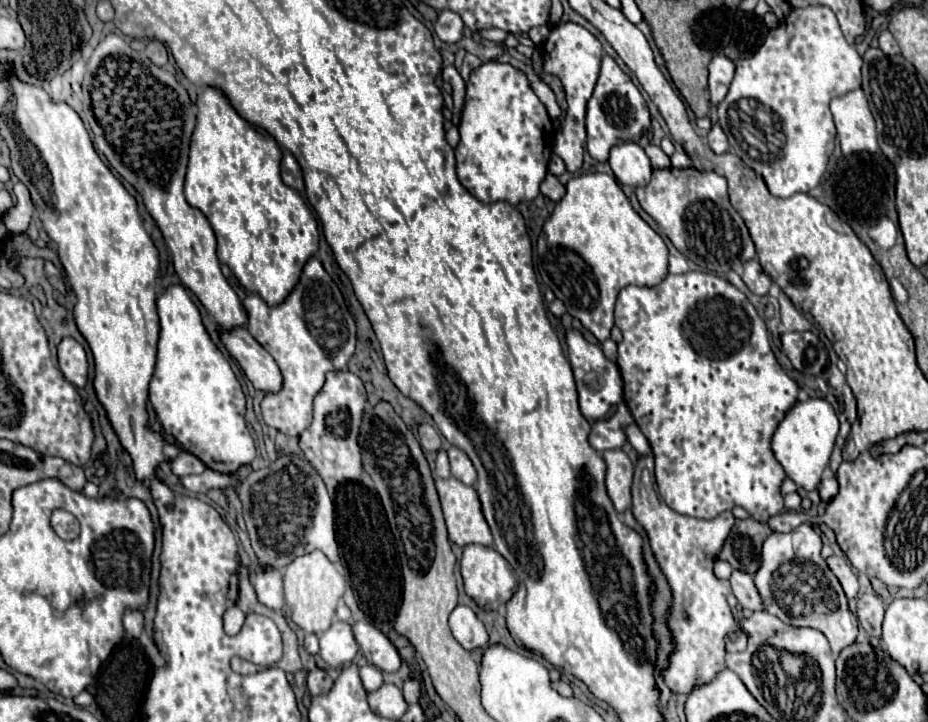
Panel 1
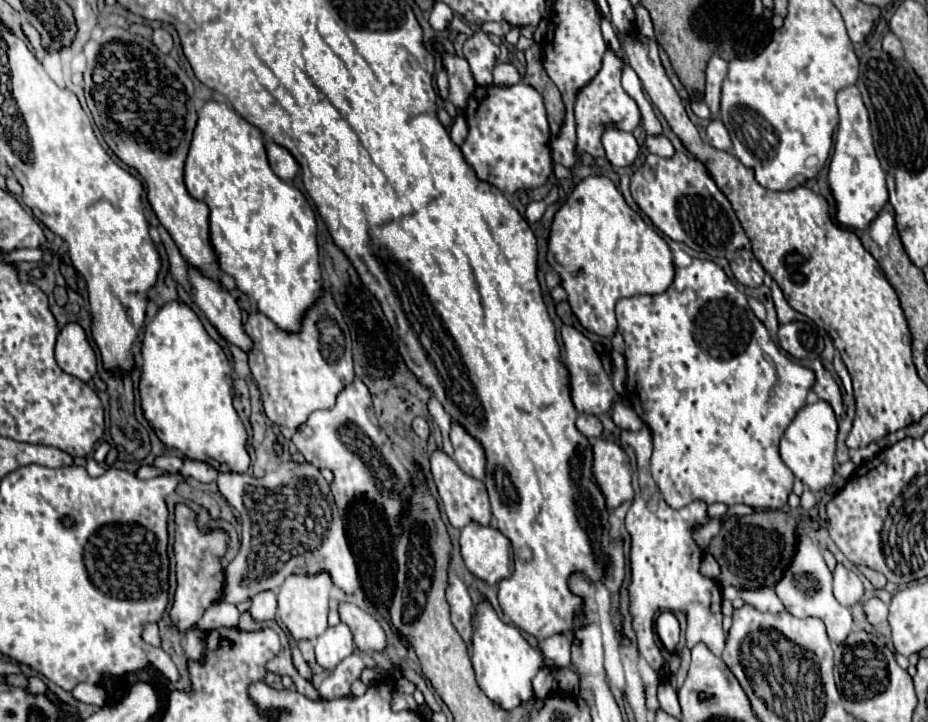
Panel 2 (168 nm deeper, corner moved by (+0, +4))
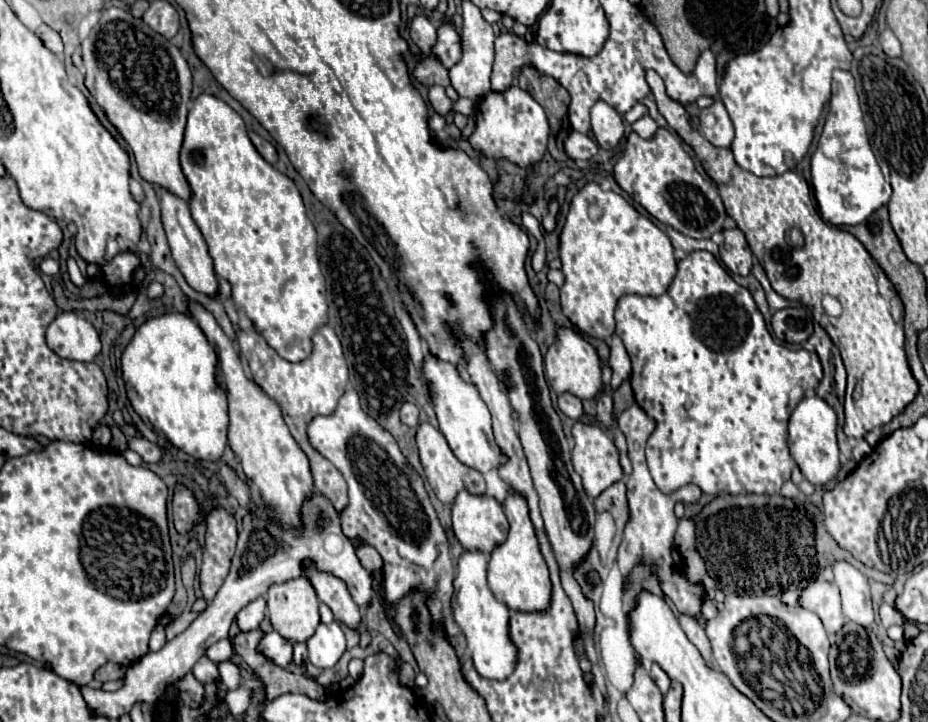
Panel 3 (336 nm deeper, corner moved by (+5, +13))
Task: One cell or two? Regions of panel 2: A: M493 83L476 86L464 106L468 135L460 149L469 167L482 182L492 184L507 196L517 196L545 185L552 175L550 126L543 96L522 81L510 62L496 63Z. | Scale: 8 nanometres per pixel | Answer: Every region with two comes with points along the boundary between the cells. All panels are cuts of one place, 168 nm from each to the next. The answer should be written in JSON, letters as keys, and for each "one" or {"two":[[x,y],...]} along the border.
{"A":{"two":[[521,81],[511,85],[498,85],[494,83]]}}

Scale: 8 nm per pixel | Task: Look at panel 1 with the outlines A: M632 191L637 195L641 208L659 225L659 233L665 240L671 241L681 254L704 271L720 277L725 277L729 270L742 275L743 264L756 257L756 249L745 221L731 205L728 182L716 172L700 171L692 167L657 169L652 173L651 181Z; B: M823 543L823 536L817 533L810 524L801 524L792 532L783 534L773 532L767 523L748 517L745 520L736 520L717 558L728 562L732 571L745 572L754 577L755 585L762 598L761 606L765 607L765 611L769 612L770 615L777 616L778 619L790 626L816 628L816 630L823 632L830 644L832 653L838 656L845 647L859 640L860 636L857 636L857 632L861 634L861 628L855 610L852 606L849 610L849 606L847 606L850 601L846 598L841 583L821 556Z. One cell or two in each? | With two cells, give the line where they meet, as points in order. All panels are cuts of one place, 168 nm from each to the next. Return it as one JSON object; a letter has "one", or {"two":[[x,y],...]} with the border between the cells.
{"A":"one","B":{"two":[[771,530],[761,545],[760,561],[754,576]]}}

